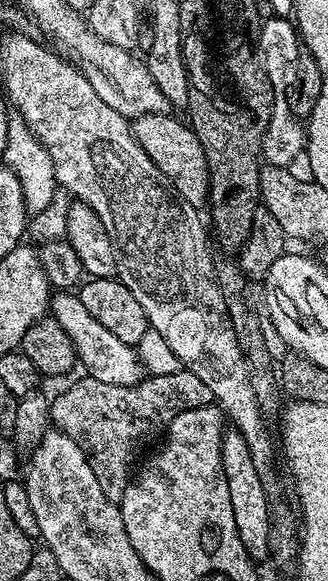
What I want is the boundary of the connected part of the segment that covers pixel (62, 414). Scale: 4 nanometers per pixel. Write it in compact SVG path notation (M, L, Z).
M187 369L165 375L148 375L129 387L106 385L106 381L81 377L56 400L51 400L51 426L70 436L84 450L94 477L98 477L98 485L102 485L102 493L106 493L111 503L118 505L133 478L136 458L143 453L152 435L159 431L161 434L178 413L207 407L212 402L206 381L194 377L194 373Z

